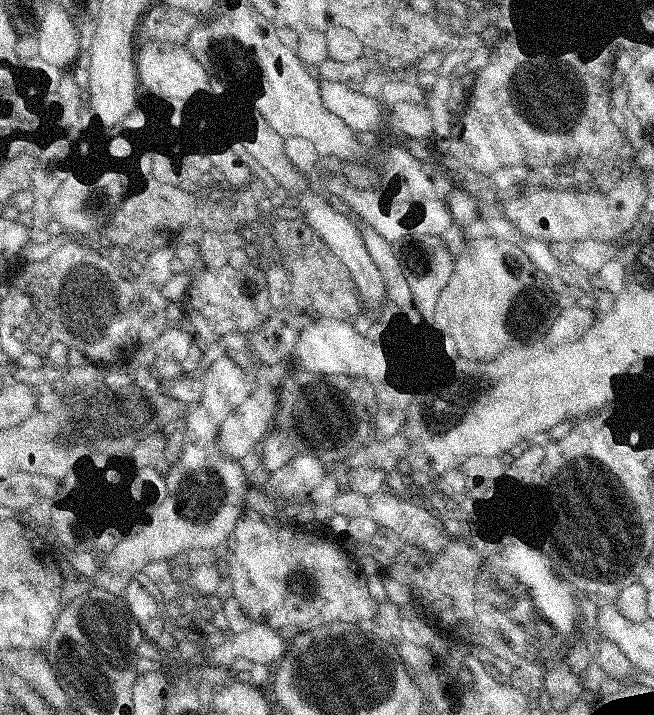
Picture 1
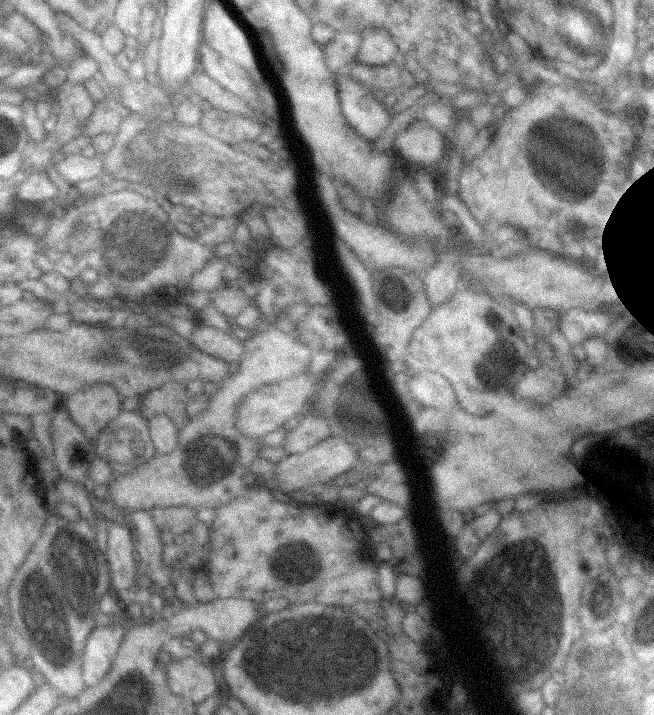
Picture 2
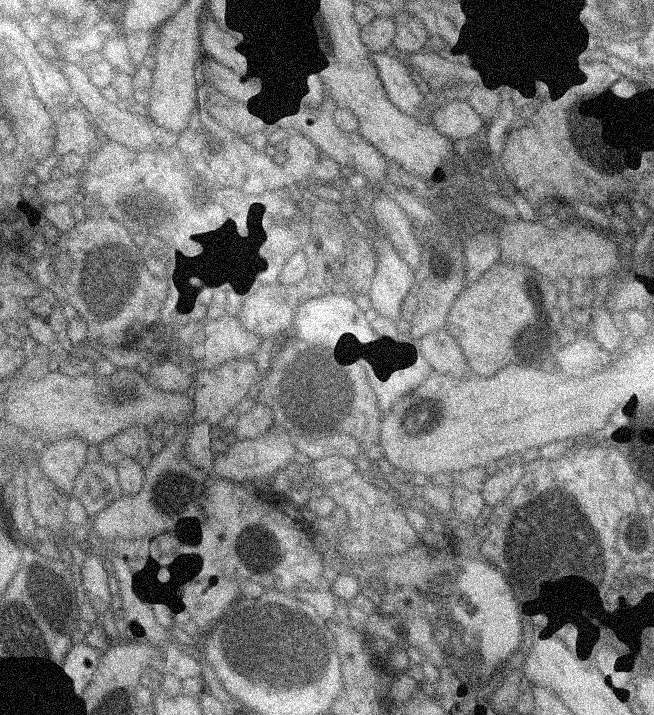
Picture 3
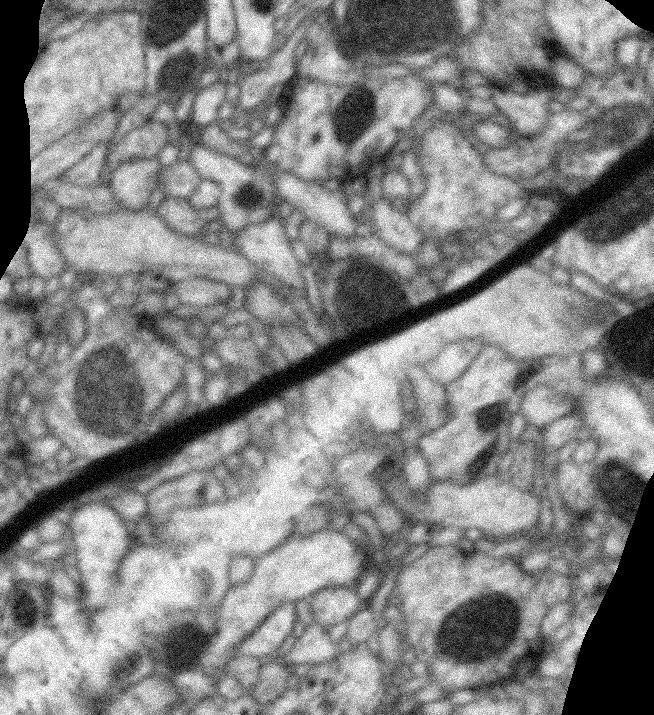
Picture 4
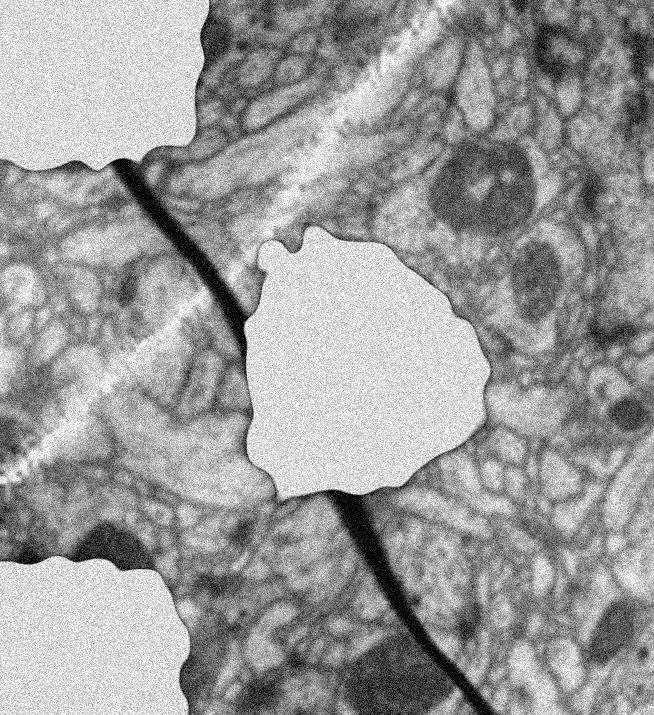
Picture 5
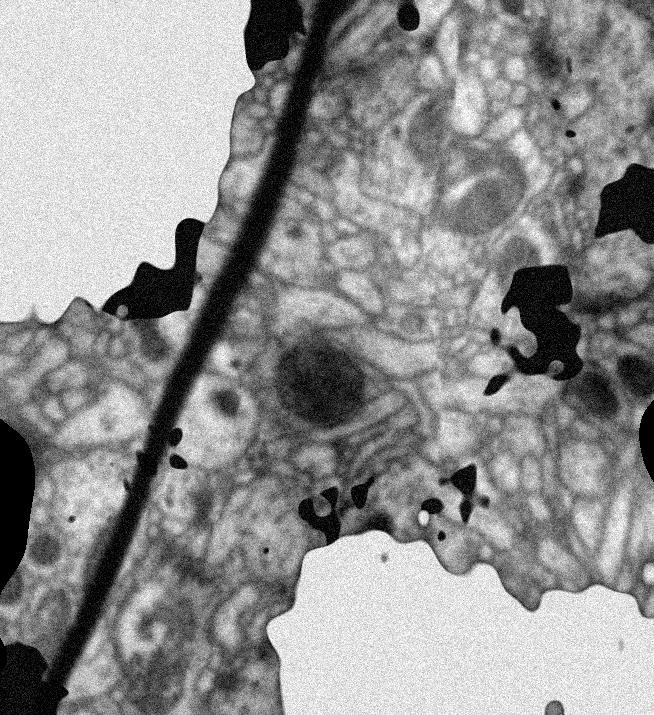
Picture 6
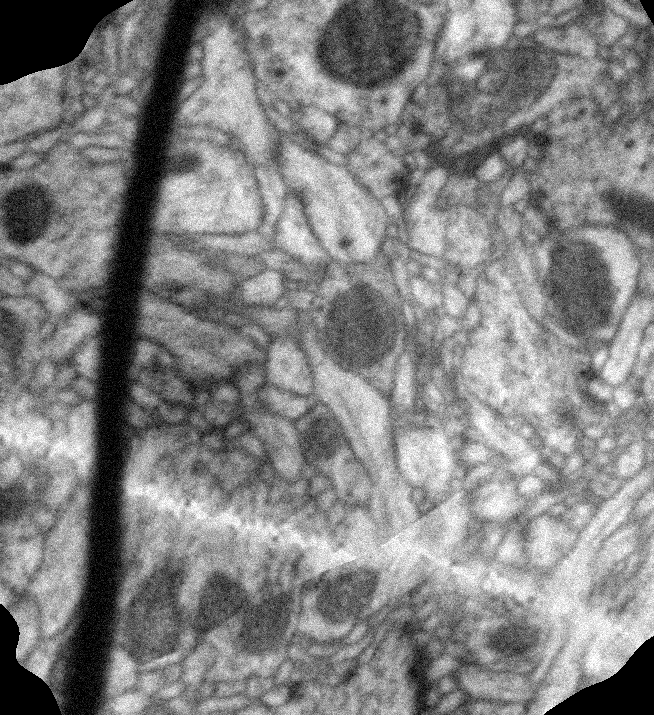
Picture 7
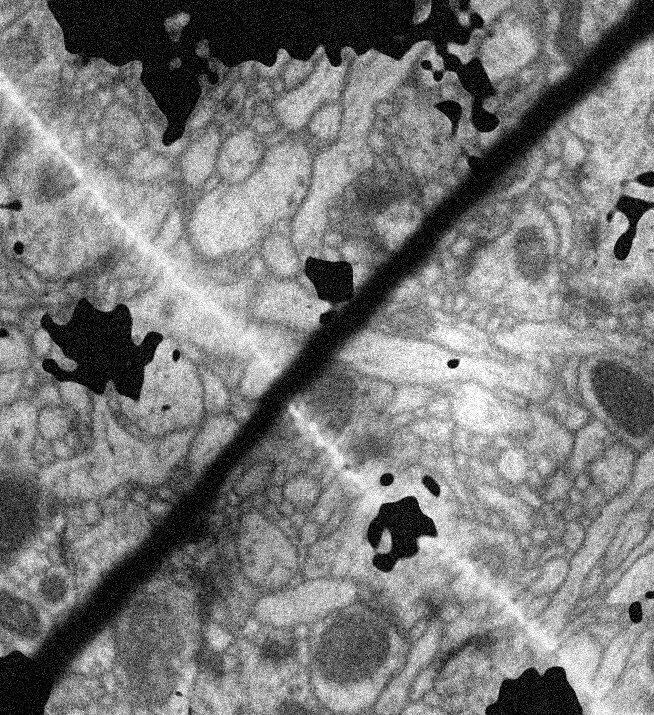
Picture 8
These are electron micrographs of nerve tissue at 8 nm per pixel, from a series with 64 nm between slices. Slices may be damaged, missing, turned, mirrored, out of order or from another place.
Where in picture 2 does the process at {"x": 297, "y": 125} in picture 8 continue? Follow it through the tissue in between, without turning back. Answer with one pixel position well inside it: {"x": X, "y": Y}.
{"x": 367, "y": 115}

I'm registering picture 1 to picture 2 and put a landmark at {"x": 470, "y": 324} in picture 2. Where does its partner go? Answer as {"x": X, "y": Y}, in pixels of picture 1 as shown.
{"x": 492, "y": 277}

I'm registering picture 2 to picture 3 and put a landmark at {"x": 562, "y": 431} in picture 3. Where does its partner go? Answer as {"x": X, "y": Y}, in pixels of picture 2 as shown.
{"x": 545, "y": 479}

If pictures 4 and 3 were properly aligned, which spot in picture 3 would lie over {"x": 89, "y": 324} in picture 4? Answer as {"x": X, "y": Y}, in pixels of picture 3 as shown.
{"x": 86, "y": 335}

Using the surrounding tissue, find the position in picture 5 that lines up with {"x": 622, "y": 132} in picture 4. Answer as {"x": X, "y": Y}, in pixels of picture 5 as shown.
{"x": 187, "y": 679}

